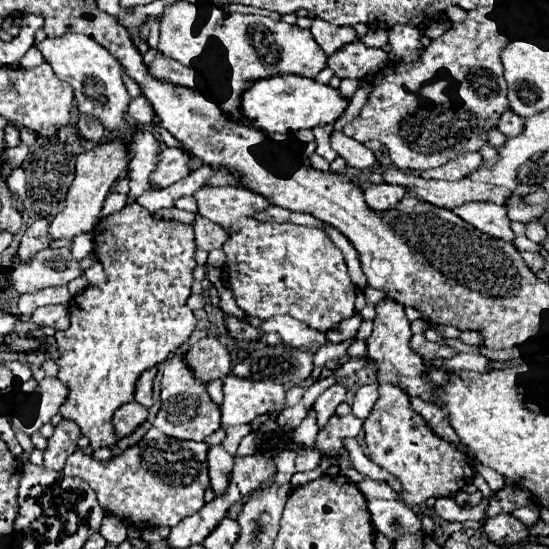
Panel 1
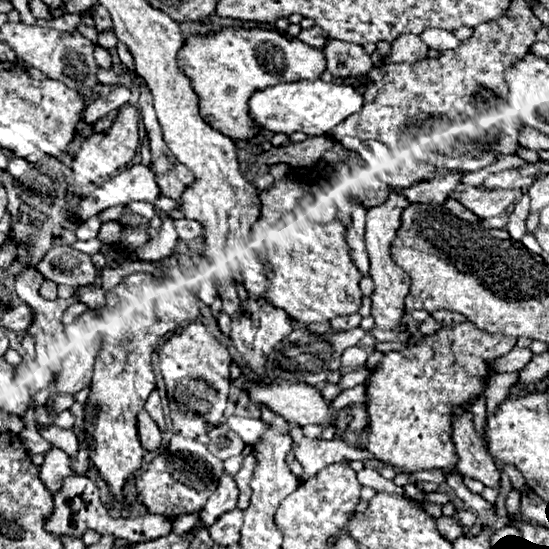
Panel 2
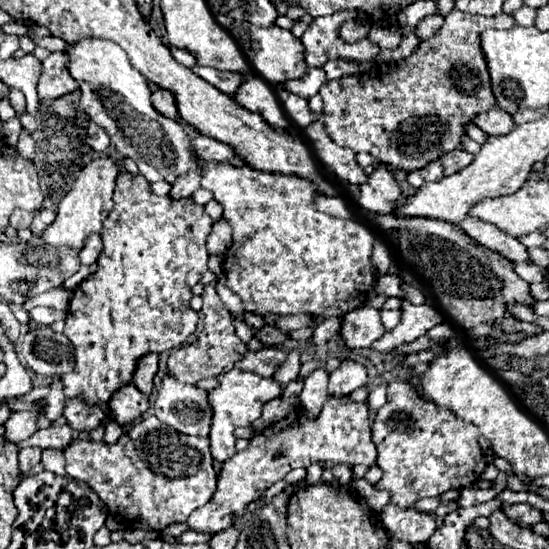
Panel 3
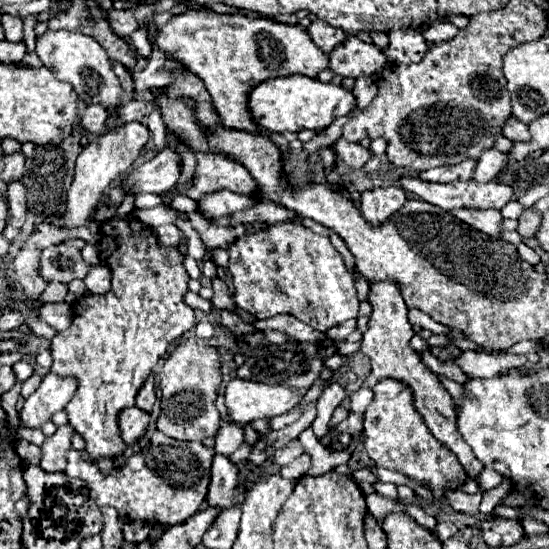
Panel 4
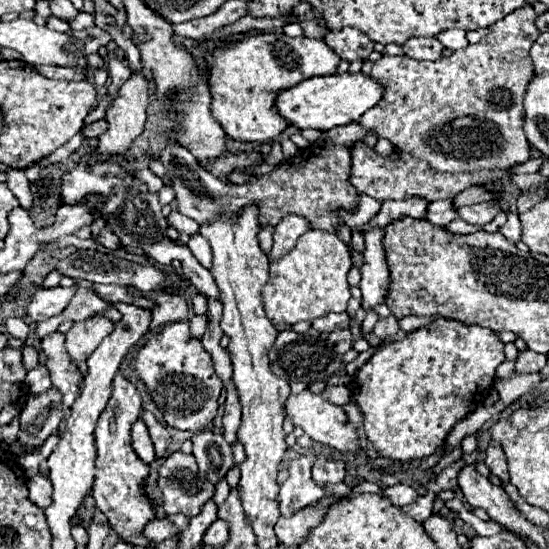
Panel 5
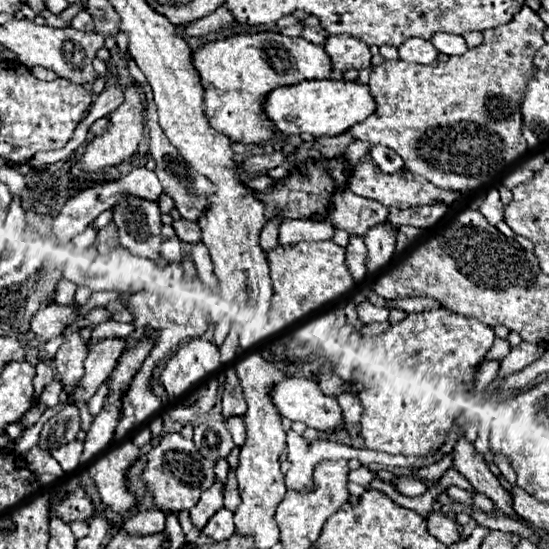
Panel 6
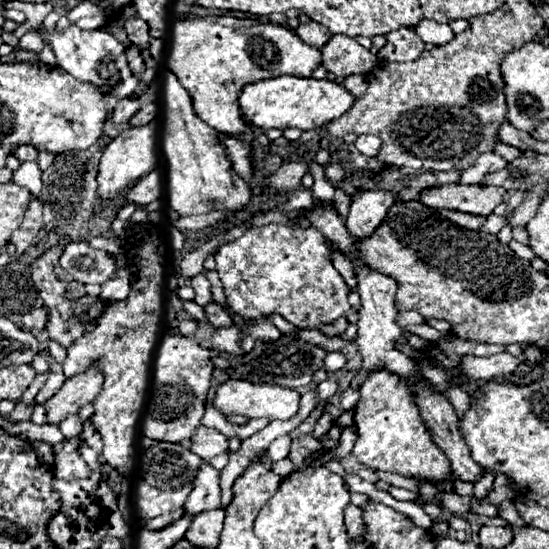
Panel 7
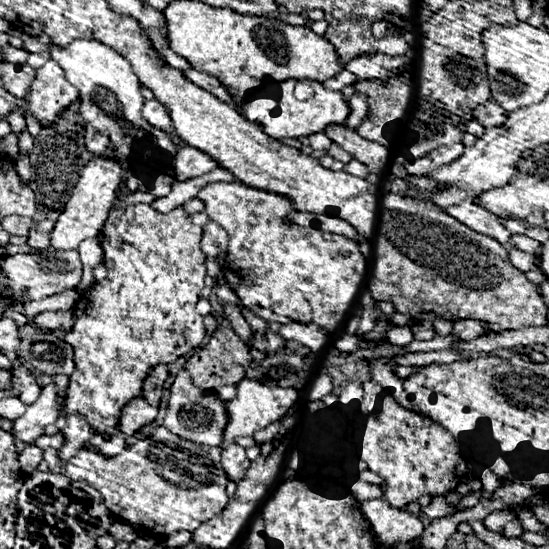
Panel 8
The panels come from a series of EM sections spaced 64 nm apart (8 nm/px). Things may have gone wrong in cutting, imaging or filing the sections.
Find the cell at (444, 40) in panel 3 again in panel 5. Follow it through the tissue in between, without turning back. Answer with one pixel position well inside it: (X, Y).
(464, 113)

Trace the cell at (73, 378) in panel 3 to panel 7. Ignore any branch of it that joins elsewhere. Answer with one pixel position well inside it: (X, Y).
(133, 338)

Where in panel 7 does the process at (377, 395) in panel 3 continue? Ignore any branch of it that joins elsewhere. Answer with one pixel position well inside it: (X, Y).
(349, 399)

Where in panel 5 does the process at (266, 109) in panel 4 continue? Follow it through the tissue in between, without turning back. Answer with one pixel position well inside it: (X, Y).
(321, 103)

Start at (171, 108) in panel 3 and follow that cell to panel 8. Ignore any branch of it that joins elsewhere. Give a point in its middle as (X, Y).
(155, 113)

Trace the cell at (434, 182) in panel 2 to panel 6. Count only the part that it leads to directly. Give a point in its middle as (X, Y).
(422, 218)

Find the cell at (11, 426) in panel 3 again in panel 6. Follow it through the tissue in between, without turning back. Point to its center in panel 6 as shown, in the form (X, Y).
(102, 358)

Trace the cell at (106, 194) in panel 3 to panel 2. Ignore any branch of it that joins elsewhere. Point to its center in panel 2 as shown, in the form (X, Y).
(101, 156)

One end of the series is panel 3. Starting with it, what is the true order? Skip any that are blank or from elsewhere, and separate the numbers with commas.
3, 8, 1, 4, 7, 2, 6, 5

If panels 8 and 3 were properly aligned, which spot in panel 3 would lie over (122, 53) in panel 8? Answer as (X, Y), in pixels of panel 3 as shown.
(121, 46)

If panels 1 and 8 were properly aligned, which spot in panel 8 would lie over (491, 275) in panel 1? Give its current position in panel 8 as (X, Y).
(475, 271)

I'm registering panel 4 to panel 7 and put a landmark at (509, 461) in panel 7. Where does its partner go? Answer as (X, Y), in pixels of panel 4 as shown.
(513, 461)

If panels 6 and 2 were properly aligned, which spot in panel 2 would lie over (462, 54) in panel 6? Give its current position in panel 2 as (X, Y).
(456, 52)

